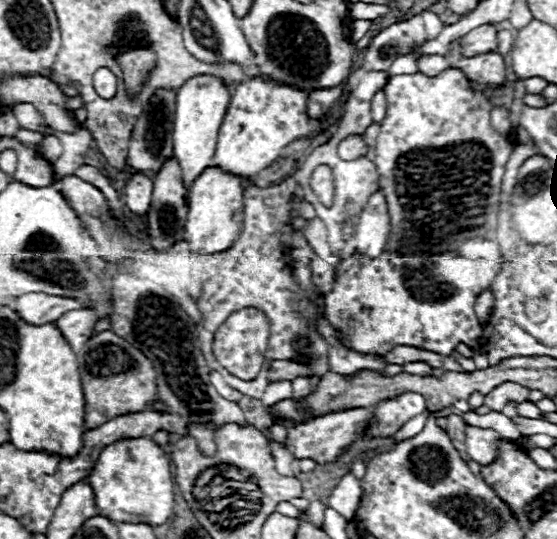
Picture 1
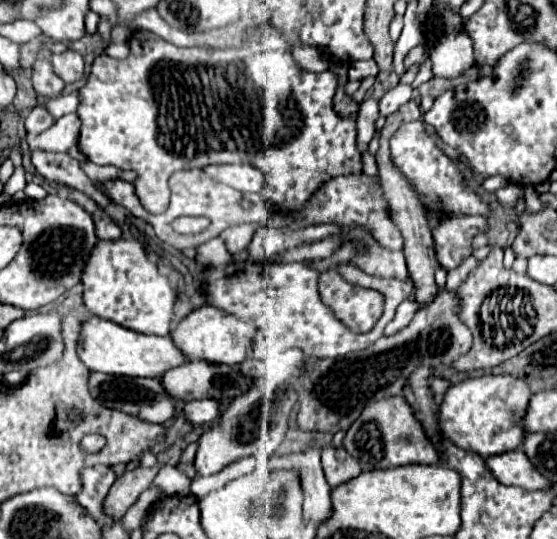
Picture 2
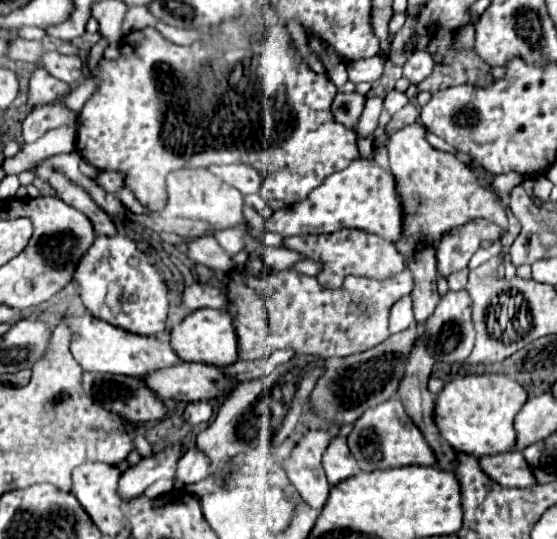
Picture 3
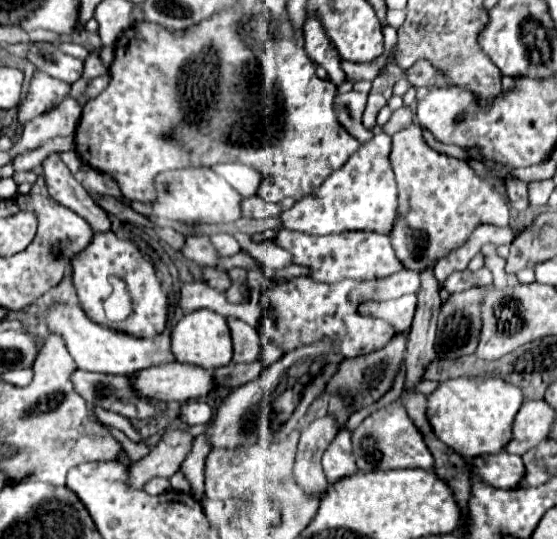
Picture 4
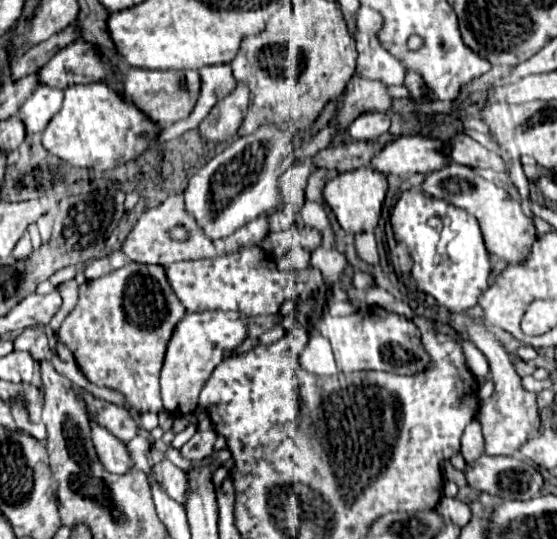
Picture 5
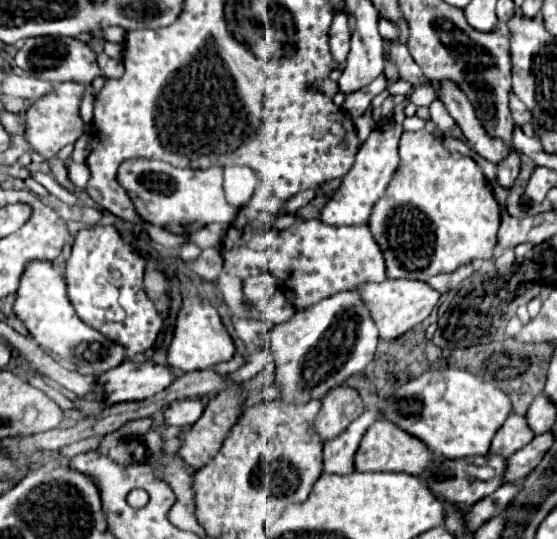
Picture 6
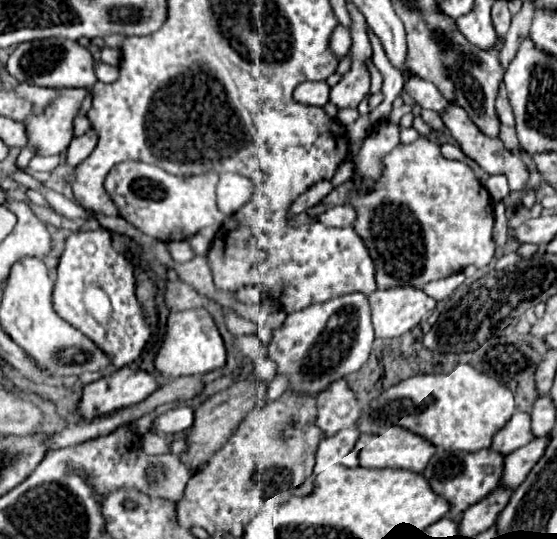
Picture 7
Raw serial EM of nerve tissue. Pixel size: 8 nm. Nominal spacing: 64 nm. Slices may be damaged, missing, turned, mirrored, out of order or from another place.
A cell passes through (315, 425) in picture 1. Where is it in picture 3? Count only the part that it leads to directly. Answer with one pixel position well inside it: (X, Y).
(454, 253)

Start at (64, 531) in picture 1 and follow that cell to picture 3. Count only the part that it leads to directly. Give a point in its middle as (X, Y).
(510, 470)

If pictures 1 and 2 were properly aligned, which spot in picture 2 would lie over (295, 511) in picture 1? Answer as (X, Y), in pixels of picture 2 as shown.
(520, 250)

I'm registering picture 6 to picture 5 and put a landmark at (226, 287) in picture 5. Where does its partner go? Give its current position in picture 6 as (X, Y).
(331, 253)

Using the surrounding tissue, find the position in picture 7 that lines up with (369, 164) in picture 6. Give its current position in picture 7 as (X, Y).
(361, 170)

